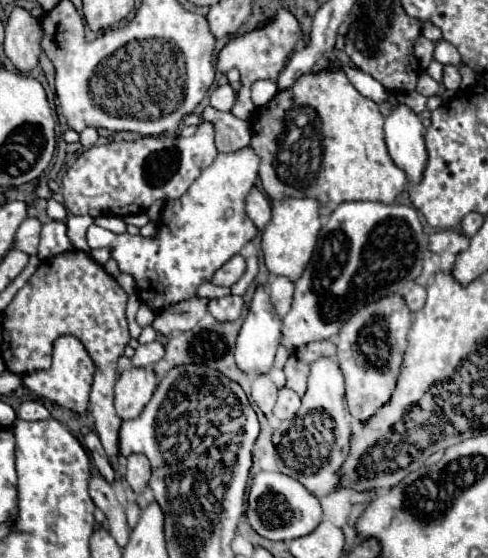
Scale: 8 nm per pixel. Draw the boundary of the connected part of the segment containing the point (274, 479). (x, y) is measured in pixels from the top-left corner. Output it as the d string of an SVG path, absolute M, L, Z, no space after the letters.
M261 471L253 477L247 495L247 519L261 537L271 541L291 541L311 533L321 523L321 505L319 499L311 495L297 479L285 473Z

